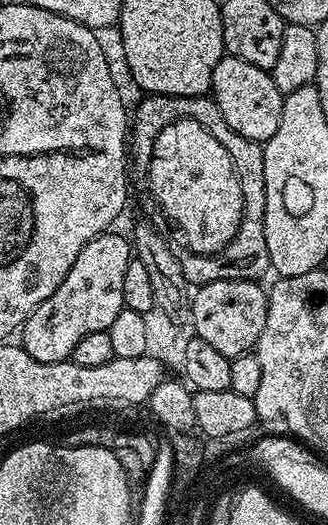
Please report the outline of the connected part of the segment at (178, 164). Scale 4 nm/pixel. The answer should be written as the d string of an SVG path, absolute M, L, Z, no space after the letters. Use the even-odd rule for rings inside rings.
M198 121L172 122L157 137L148 163L148 191L173 220L195 254L217 254L232 240L242 220L243 192L233 161Z

